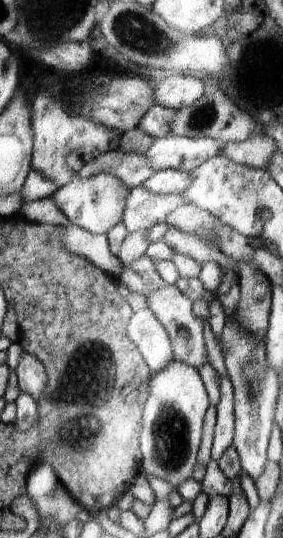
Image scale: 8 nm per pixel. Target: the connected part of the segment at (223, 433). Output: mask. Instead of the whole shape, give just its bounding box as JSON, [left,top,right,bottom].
[211,375,234,461]

